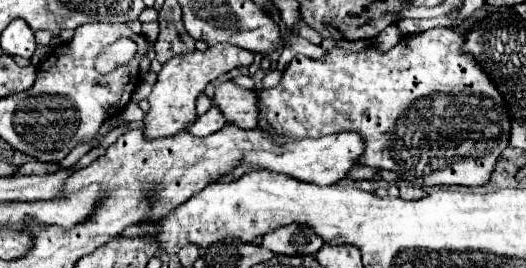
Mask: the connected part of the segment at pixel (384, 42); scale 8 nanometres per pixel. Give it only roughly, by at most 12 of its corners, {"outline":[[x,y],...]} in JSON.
{"outline":[[397,25],[387,29],[375,37],[375,45],[379,49],[389,49],[395,45],[403,33]]}

